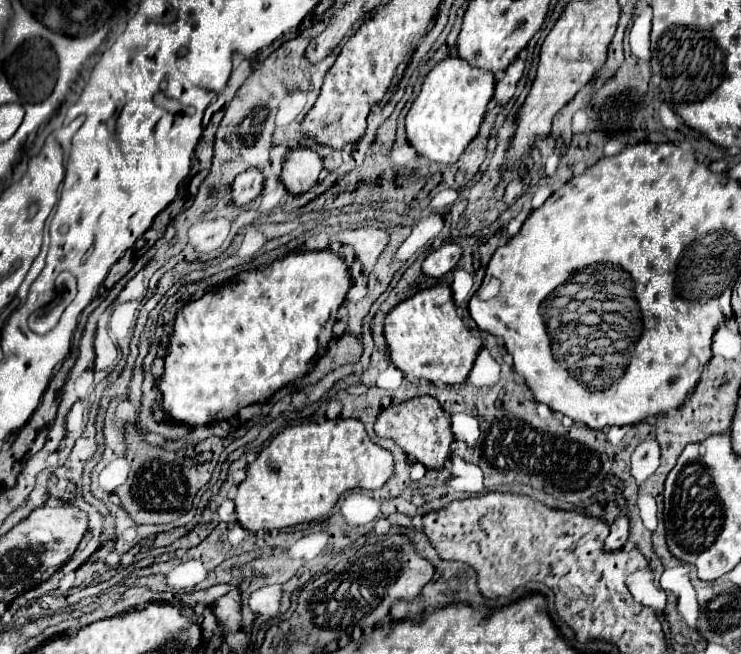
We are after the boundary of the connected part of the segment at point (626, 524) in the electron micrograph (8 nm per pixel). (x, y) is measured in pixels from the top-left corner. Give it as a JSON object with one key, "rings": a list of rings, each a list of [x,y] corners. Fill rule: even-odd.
{"rings":[[[618,516],[614,520],[614,524],[610,526],[610,536],[606,538],[604,548],[606,550],[618,550],[626,544],[628,540],[628,532],[630,532],[630,518],[628,516]]]}

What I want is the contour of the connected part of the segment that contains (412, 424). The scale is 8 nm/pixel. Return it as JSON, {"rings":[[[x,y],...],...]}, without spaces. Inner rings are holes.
{"rings":[[[418,396],[384,408],[378,414],[374,430],[378,436],[392,438],[412,460],[424,464],[426,468],[442,468],[450,458],[450,444],[454,440],[454,434],[450,430],[450,416],[432,396]]]}

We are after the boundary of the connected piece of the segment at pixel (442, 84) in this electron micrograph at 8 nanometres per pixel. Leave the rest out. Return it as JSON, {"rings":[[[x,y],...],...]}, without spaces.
{"rings":[[[458,56],[444,58],[424,78],[422,90],[406,114],[406,138],[418,156],[438,164],[458,162],[464,148],[478,134],[488,102],[494,94],[494,74],[472,68]]]}

